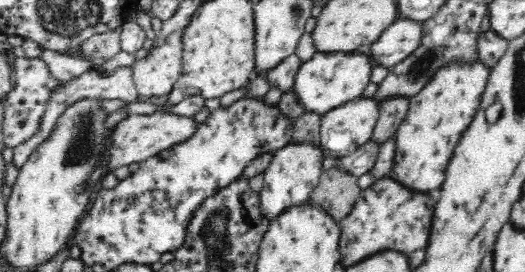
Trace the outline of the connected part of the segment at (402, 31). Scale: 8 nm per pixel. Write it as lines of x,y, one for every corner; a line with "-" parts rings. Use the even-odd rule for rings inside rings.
399,18
367,49
375,65
387,69
405,60
421,46
424,22

